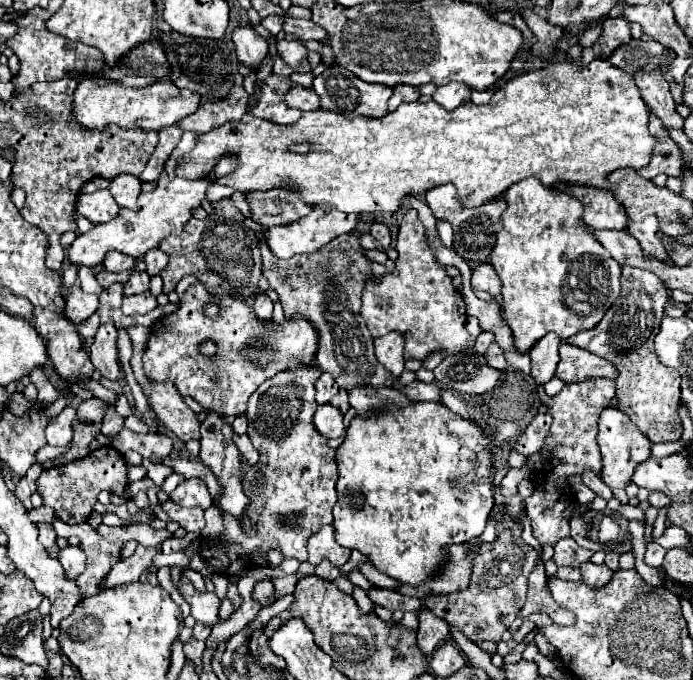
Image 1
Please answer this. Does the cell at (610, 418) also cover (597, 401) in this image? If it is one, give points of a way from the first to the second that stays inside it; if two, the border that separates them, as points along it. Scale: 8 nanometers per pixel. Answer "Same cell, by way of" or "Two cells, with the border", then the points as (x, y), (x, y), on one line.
Two cells, with the border (599, 473), (601, 473), (602, 471), (603, 462), (597, 439), (597, 435), (599, 432), (598, 422), (600, 419), (600, 414), (607, 407), (609, 407)

